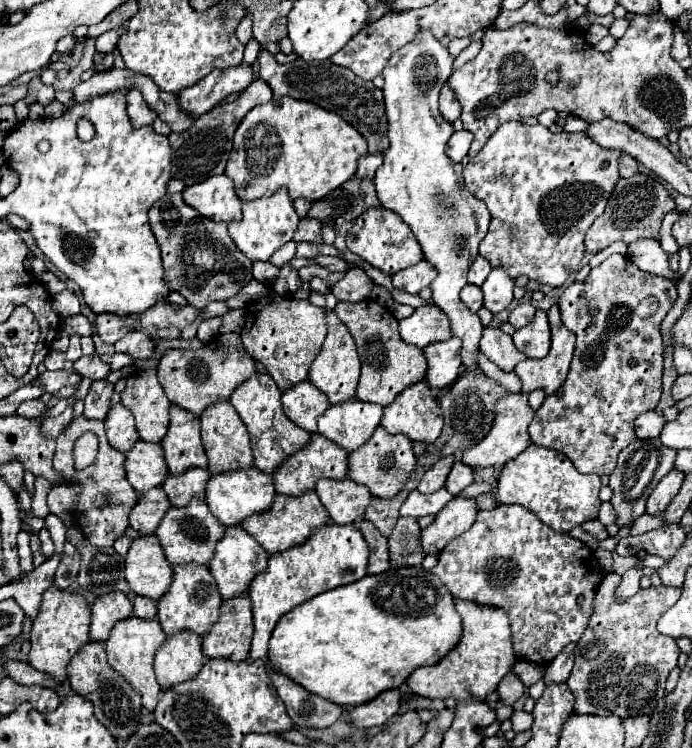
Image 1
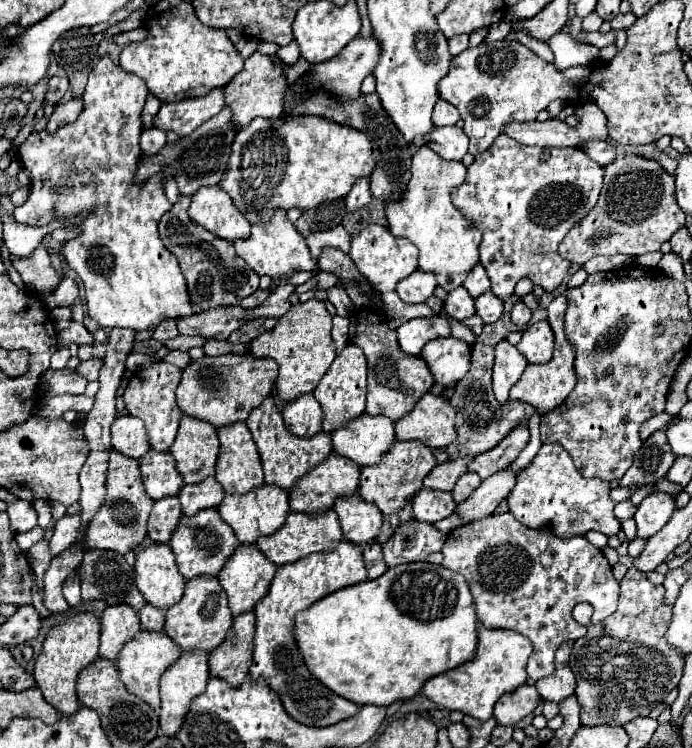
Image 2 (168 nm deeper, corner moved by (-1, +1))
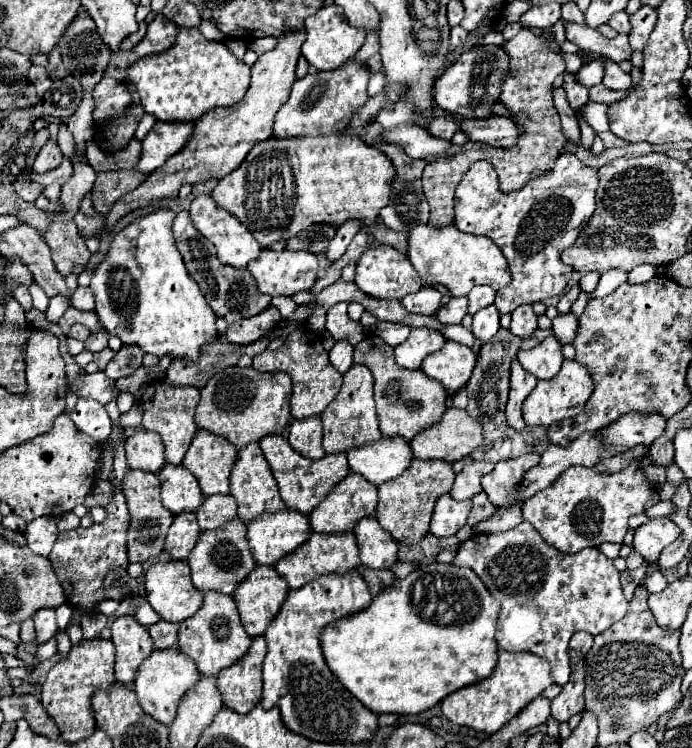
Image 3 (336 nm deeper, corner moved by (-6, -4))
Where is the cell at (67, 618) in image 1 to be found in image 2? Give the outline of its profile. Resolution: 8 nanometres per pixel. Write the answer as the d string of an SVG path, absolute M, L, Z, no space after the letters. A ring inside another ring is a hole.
M75 614L67 616L59 626L51 630L51 636L45 640L41 654L35 662L35 684L43 692L43 698L57 708L63 716L75 714L79 710L77 694L75 694L75 682L83 668L87 668L95 658L99 656L99 634L101 624L95 614Z

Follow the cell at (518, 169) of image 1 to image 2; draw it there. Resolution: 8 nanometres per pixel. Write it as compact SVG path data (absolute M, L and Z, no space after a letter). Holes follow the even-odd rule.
M501 134L483 154L475 156L473 164L467 166L467 176L465 176L463 184L461 184L459 188L455 188L455 192L451 194L451 200L453 200L455 208L457 208L469 222L473 222L475 228L479 228L479 230L483 232L483 242L481 242L481 248L479 248L479 250L481 250L481 264L483 264L483 268L485 268L487 274L489 274L491 292L493 292L497 298L501 298L503 302L505 302L507 298L511 298L511 294L513 294L513 290L515 290L515 284L517 284L521 278L529 278L535 286L541 286L541 288L547 290L547 292L553 292L553 290L563 282L563 278L567 276L567 270L569 270L571 264L569 264L565 258L559 256L557 246L559 246L559 242L567 236L567 232L569 232L577 222L581 222L581 220L589 214L589 210L595 206L595 202L597 202L597 198L599 198L599 192L601 192L601 184L603 184L603 168L601 168L595 160L591 160L581 148L539 148L539 146L523 146L523 144L515 142L515 140L511 140L509 136Z

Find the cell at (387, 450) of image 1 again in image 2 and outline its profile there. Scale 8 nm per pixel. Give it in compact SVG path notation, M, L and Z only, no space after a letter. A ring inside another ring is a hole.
M397 440L387 456L377 464L377 466L367 466L361 468L361 486L359 494L365 502L375 504L385 516L397 514L413 496L423 488L423 478L437 466L437 460L431 452L431 448L423 446L423 442L411 440L411 442L401 442Z

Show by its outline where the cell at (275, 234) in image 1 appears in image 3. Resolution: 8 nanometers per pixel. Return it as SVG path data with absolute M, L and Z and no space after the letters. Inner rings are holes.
M264 247L260 257L248 263L248 269L262 293L292 295L314 285L318 259L310 251L274 251Z

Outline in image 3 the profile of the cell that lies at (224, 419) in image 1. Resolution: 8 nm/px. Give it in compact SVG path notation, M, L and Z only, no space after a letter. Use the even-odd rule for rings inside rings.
M250 443L248 447L238 451L238 459L236 459L236 463L232 467L232 473L230 473L230 495L238 503L238 517L242 521L248 521L248 519L252 519L252 517L256 517L264 511L274 513L278 509L284 509L284 503L280 499L276 481L272 477L268 461L264 459L258 443Z

